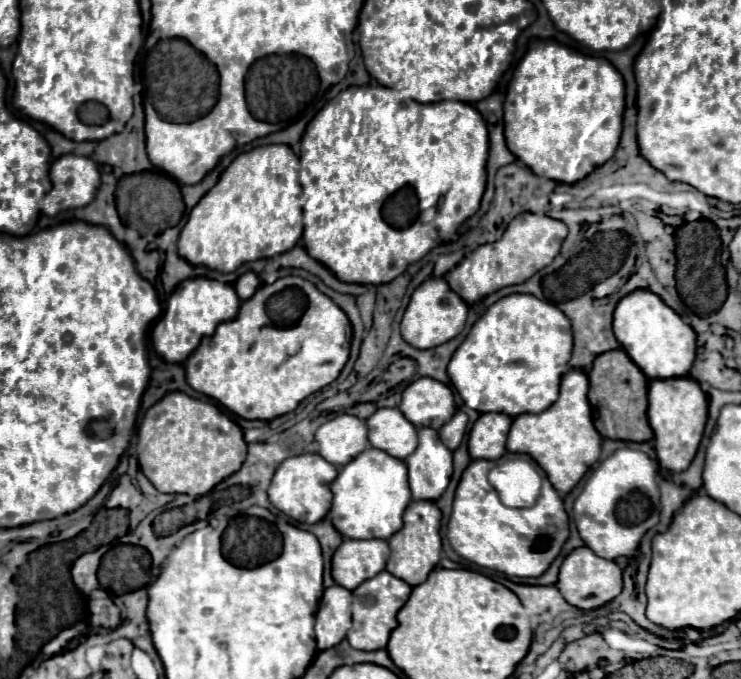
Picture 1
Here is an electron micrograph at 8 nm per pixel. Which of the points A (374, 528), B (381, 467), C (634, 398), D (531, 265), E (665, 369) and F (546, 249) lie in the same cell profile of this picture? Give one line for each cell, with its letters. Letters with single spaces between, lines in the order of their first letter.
A B
C
D F
E

